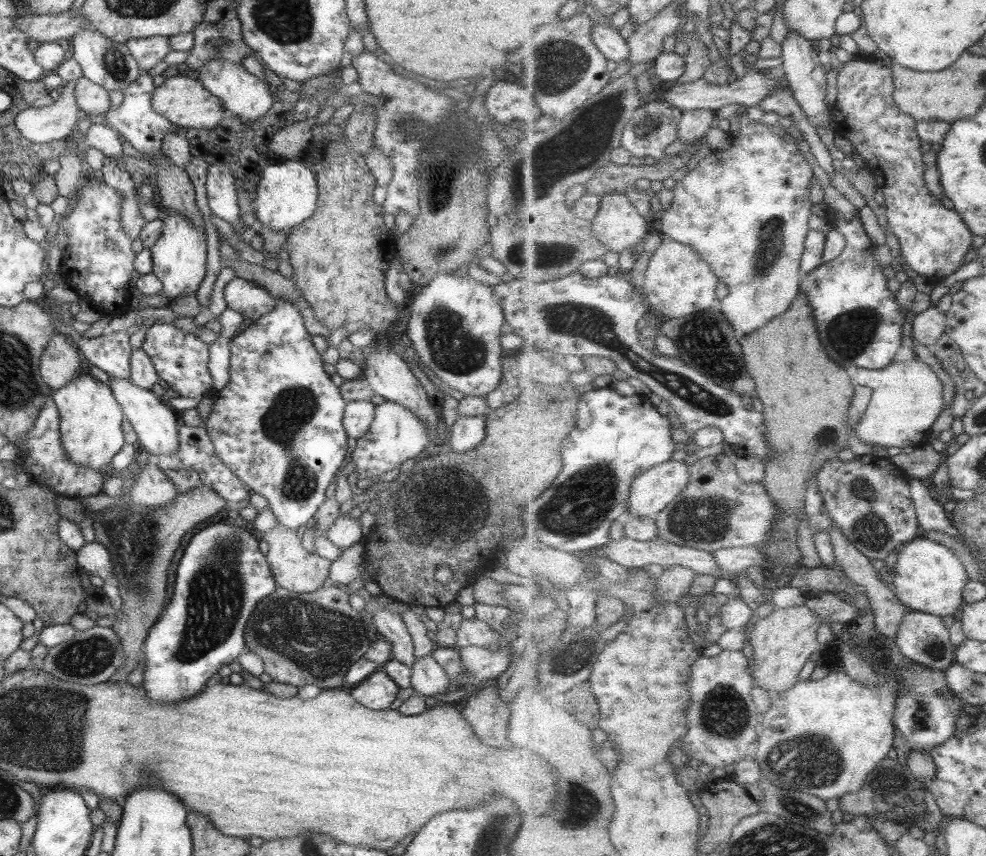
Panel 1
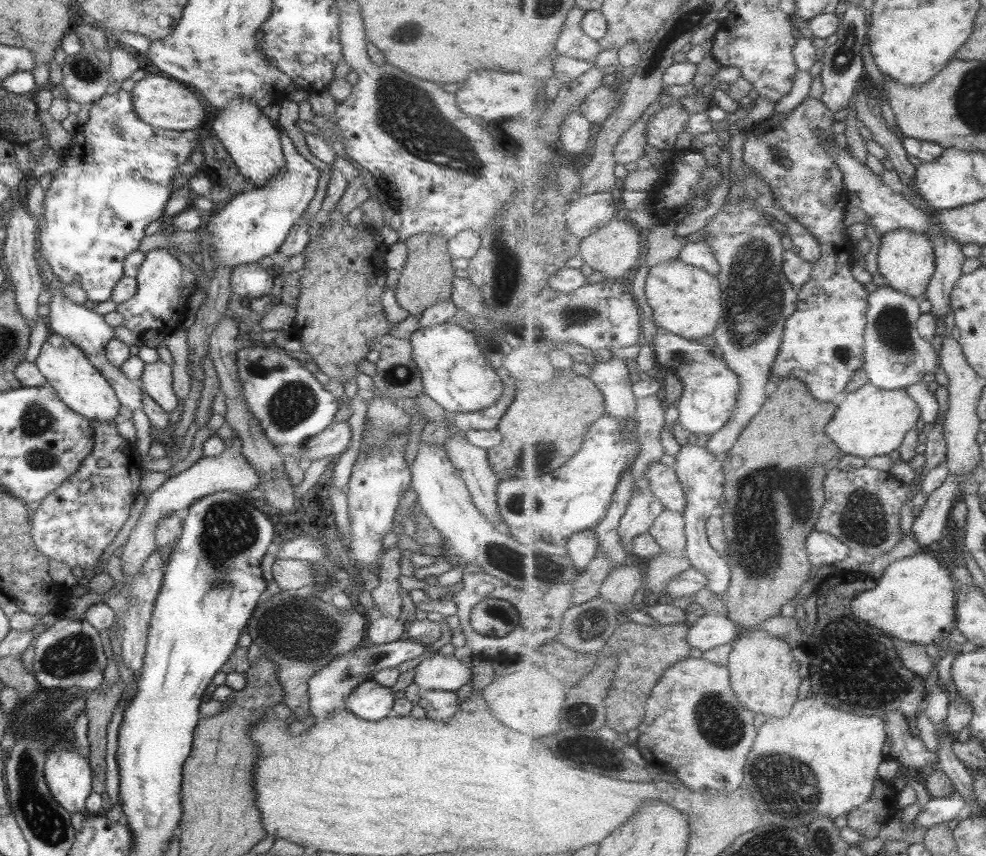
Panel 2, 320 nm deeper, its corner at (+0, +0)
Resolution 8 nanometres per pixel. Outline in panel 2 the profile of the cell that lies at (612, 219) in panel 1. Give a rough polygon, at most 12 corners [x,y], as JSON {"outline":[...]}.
{"outline":[[624,213],[581,240],[581,259],[606,279],[641,258],[640,230]]}

